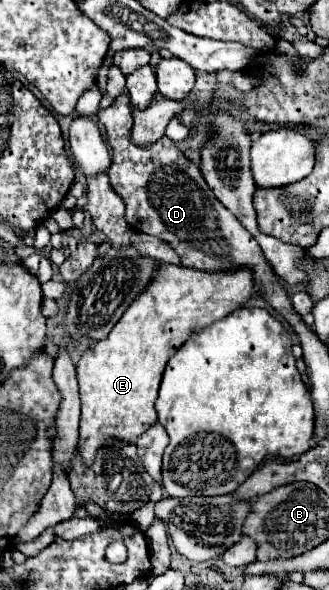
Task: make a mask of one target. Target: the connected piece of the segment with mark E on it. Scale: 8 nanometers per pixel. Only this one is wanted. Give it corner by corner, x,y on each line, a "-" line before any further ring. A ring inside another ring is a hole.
174,264
160,266
148,290
144,290
144,294
140,294
136,302
132,302
132,306
124,312
116,328
110,332
110,336
90,346
82,354
80,362
76,364
80,402
82,402
78,448
84,460
84,466
92,466
96,458
96,450
100,450
106,444
106,438
120,438
124,442
136,444
138,436
142,436
150,426
158,422
154,402
158,396
158,386
160,386
166,362
192,336
194,330
210,326
216,320
222,320
224,316
240,308
252,296
252,292
254,292
254,282
252,282
252,270
248,268
238,272
212,274
212,272
200,272
200,270
174,266

